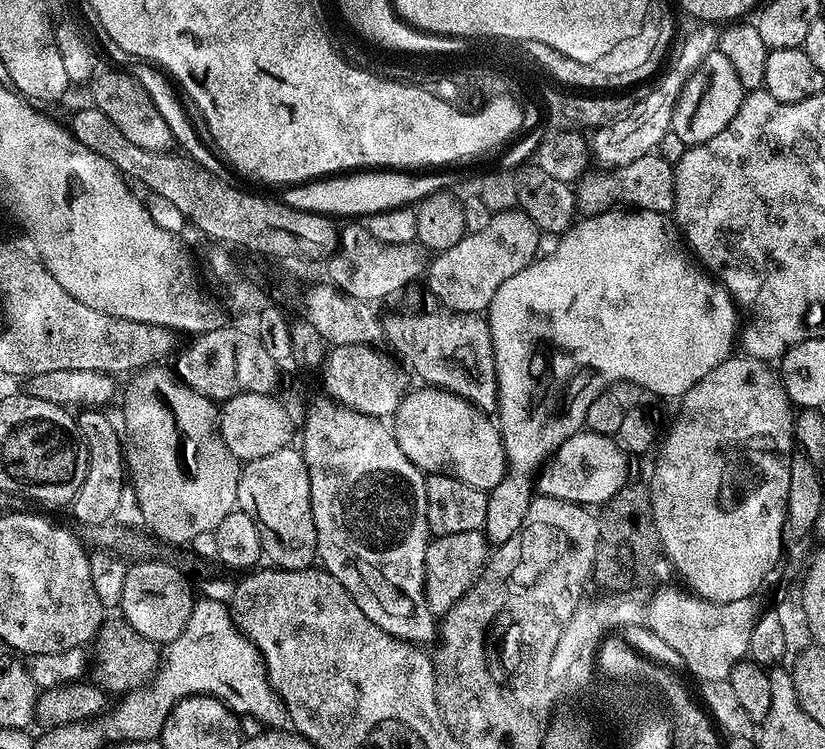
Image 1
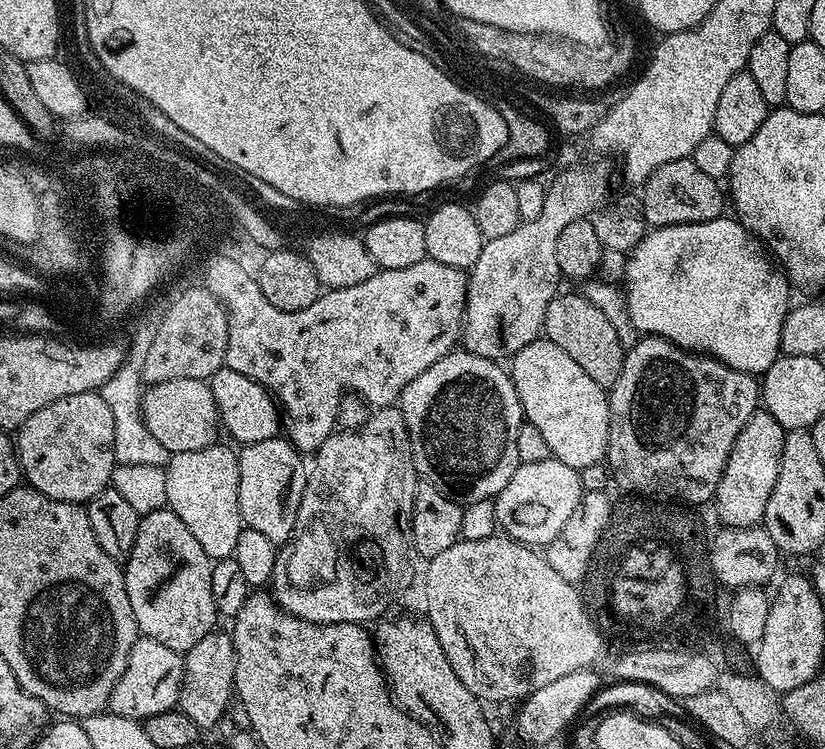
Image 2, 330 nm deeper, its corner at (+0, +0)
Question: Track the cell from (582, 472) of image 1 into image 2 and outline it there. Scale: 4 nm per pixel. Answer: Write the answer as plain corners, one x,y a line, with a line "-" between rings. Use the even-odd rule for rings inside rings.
549,458
542,462
521,464
518,470
514,470
514,478
510,478
510,482
506,482
503,490
494,497
497,525
502,529
503,535
517,540
519,544
547,546
552,543
554,538
558,538
562,526
566,526
566,522
570,522
570,514
574,514
584,493
584,488
580,484
579,471
566,466
566,462

